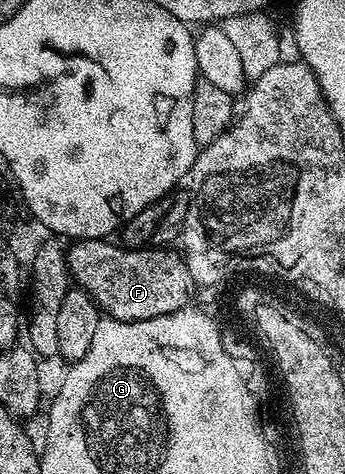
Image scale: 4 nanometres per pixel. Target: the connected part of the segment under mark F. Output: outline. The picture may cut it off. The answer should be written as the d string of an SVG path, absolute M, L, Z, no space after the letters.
M107 238L77 239L67 248L71 282L92 296L96 306L109 319L133 323L172 315L189 306L188 290L194 287L188 264L172 249L125 249Z

